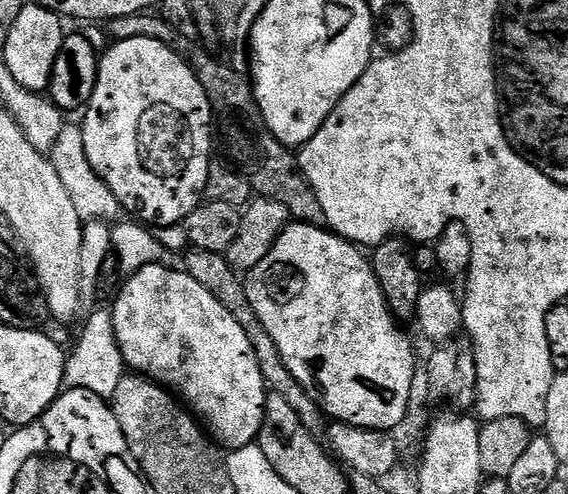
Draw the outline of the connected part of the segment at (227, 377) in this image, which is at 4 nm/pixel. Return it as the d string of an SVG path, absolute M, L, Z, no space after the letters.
M166 264L145 266L134 274L129 275L125 279L124 285L117 291L113 301L115 301L114 306L112 305L114 335L127 367L131 371L157 382L159 386L177 395L189 407L195 419L200 420L201 425L208 431L209 437L219 447L231 451L255 445L258 440L258 433L262 427L262 421L264 420L264 408L266 407L268 391L264 376L260 372L260 367L256 364L256 356L252 352L252 344L248 344L248 336L244 336L244 328L240 328L240 324L236 324L236 320L232 320L232 312L228 312L228 308L224 308L224 304L220 304L220 300L216 300L216 296L212 296L212 292L208 292L208 288L204 288L204 284L196 284L196 280L192 280L192 276L188 276L185 269L169 270Z

